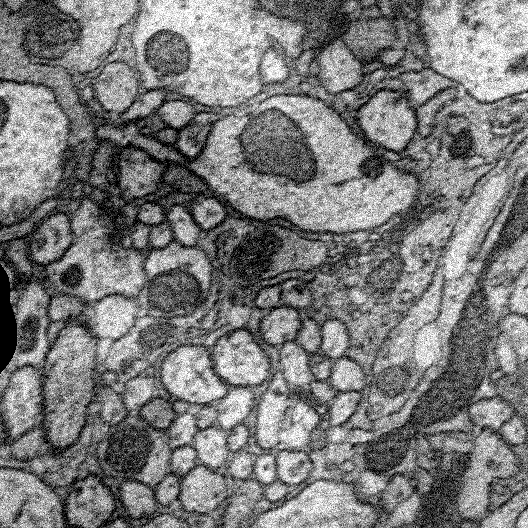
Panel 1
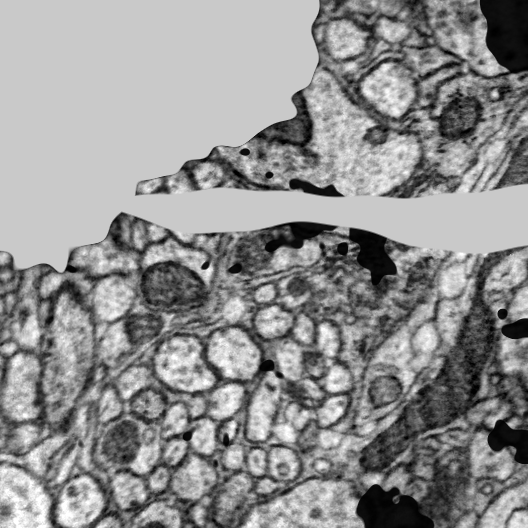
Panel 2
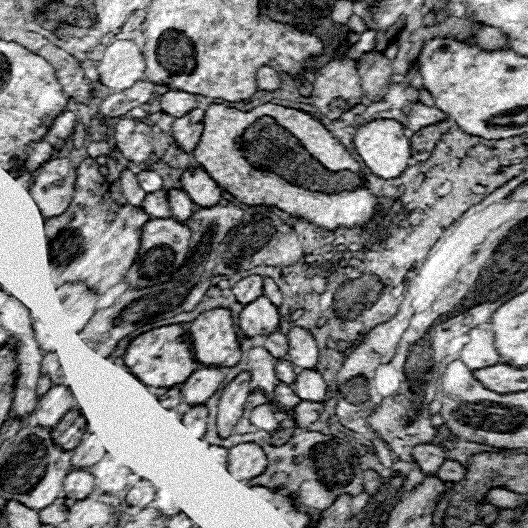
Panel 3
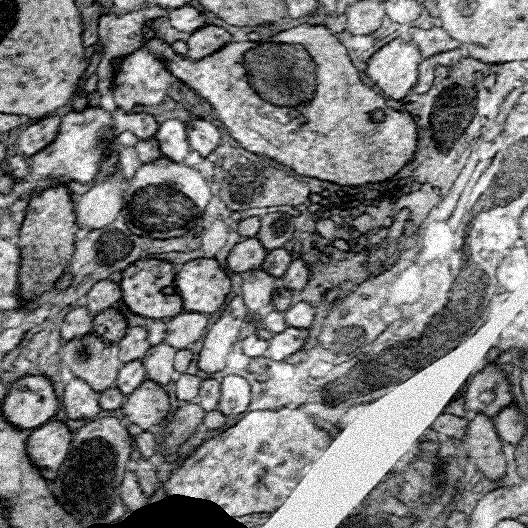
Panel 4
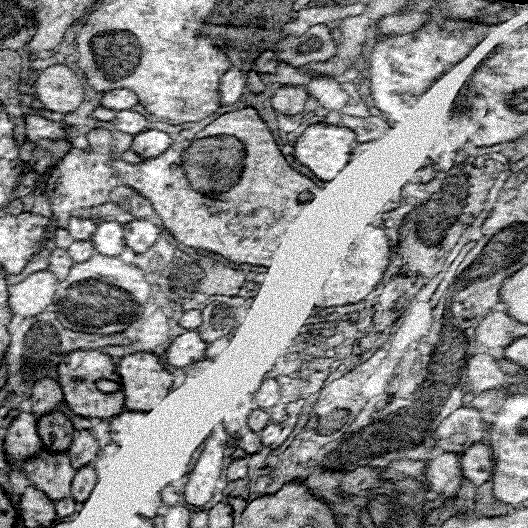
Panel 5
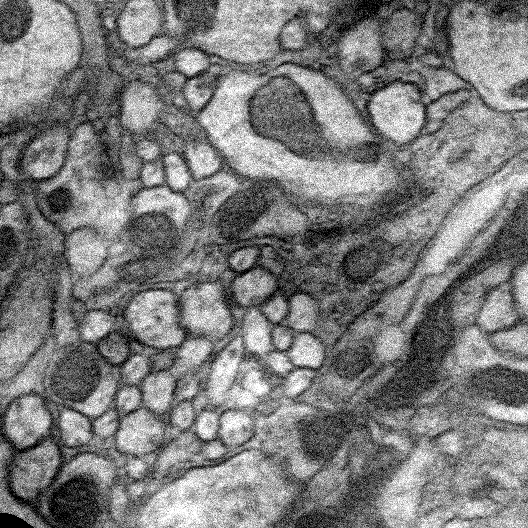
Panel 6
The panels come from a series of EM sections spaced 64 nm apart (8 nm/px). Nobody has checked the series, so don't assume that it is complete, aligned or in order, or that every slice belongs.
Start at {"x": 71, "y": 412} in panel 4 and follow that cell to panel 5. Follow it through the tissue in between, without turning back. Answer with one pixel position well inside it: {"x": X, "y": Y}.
{"x": 37, "y": 512}

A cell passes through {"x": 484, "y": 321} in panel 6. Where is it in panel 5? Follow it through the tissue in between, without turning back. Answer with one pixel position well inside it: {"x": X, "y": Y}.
{"x": 497, "y": 330}

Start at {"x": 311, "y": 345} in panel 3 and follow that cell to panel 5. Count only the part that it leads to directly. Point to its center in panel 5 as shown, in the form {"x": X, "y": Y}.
{"x": 269, "y": 392}

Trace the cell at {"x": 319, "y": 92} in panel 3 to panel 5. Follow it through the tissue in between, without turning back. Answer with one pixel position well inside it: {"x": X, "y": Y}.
{"x": 288, "y": 101}

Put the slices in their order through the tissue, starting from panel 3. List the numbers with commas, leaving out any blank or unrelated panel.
3, 6, 1, 2, 4, 5

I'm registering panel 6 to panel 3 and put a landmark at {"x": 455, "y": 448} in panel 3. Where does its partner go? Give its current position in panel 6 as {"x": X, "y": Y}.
{"x": 453, "y": 419}

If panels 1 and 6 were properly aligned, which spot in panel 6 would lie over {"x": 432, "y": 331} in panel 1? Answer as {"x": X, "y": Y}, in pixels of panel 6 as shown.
{"x": 397, "y": 326}

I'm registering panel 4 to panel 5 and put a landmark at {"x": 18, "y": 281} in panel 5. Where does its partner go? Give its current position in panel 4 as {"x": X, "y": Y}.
{"x": 86, "y": 186}

